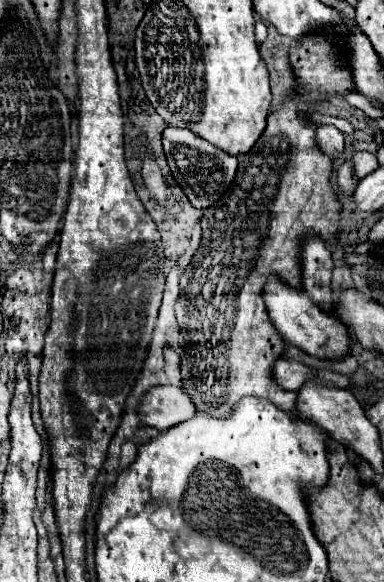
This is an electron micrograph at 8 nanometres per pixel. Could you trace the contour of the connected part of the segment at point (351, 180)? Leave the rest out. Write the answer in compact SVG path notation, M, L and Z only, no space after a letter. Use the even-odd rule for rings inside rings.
M351 162L341 164L339 174L337 174L337 182L339 182L339 188L341 188L343 194L353 194L353 192L355 192L355 188L357 188L357 180L355 180L355 176L353 176Z

